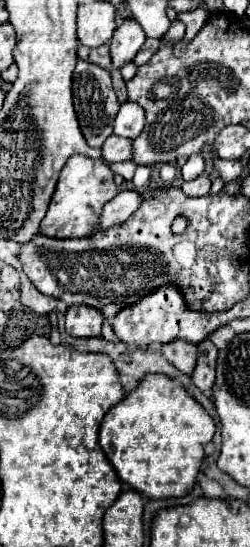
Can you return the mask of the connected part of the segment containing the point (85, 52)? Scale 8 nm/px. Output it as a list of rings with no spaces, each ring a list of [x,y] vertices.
[[[80,45],[78,47],[78,57],[84,59],[84,61],[88,61],[88,63],[100,65],[104,69],[110,69],[112,67],[108,45],[102,45],[102,47],[84,47],[84,45]]]

